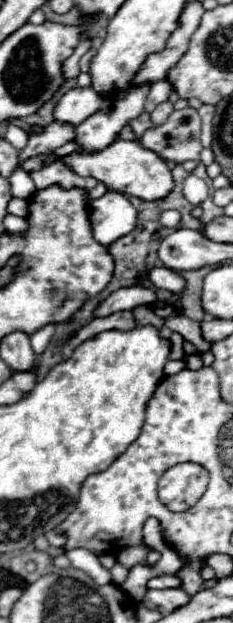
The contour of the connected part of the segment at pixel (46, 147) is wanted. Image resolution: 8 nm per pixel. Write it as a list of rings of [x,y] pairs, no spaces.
[[[51,121],[49,125],[43,127],[41,133],[29,135],[29,143],[19,153],[19,159],[27,159],[27,157],[33,157],[45,151],[55,151],[69,141],[75,141],[75,127],[71,123]]]

